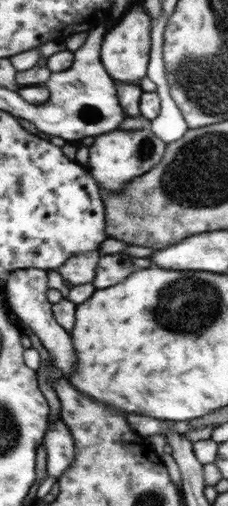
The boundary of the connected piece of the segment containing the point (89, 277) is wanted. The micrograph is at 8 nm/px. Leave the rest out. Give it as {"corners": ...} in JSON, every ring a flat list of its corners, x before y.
{"corners":[[97,250,71,257,58,271,67,284,72,286,89,285,95,282,102,256,101,250]]}

